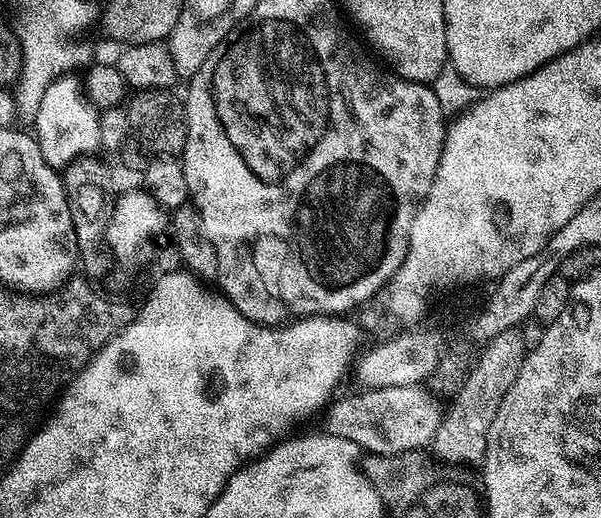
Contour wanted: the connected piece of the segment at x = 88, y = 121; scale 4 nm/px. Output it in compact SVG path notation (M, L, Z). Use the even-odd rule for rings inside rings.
M69 72L48 84L48 92L44 92L44 100L40 100L40 108L32 119L32 130L40 144L40 152L44 152L44 160L48 160L48 164L55 168L65 168L75 159L99 149L99 111L87 97L83 79L73 77L76 76ZM74 126L82 127L77 130Z

